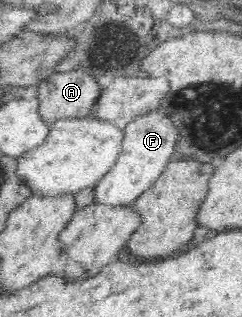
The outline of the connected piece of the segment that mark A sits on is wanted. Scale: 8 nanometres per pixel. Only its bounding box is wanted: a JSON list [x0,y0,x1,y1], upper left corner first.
[38,68,103,123]

